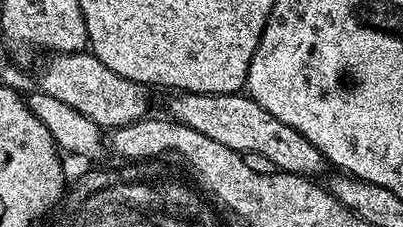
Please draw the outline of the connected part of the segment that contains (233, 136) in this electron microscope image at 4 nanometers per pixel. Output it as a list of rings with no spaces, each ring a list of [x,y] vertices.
[[[177,93],[172,96],[168,113],[174,120],[190,126],[196,132],[219,141],[227,148],[240,153],[259,153],[270,159],[278,172],[297,174],[299,176],[317,177],[327,167],[323,153],[299,133],[299,129],[291,129],[291,125],[283,125],[263,105],[259,105],[248,94],[236,95],[187,95]]]

